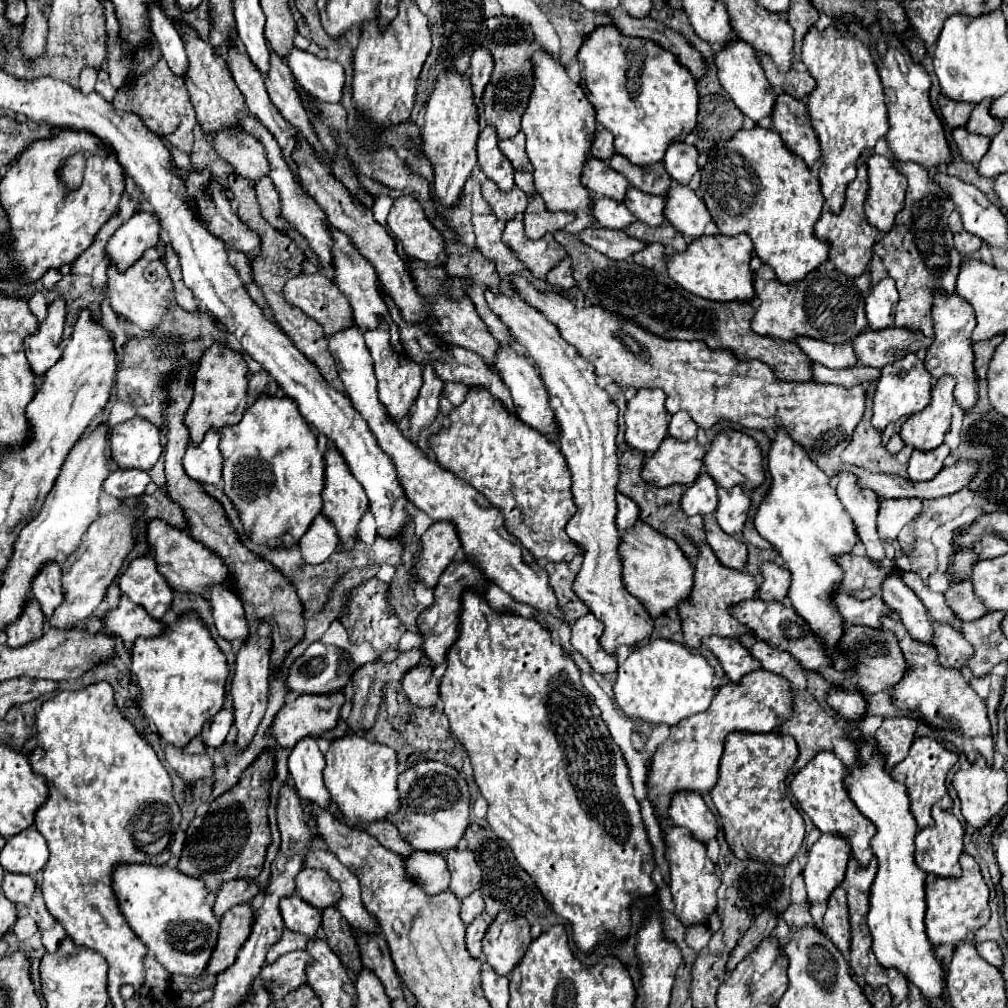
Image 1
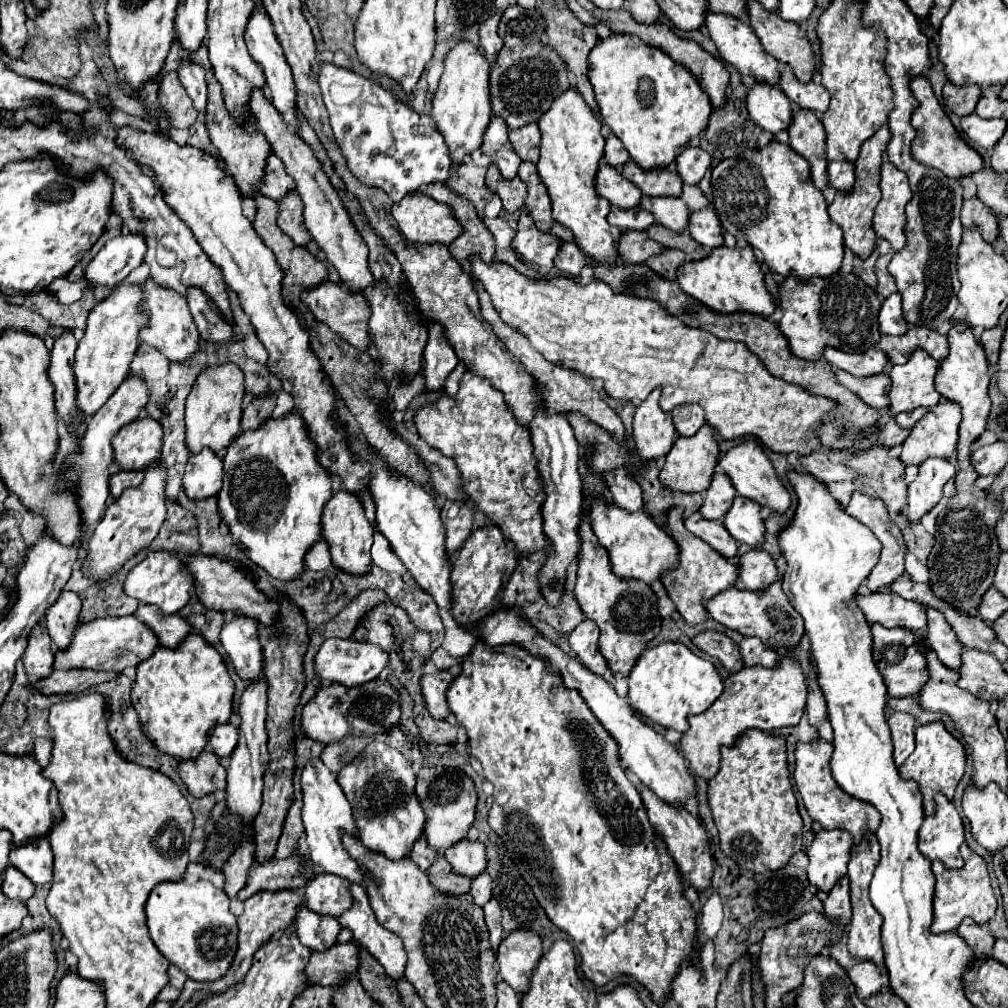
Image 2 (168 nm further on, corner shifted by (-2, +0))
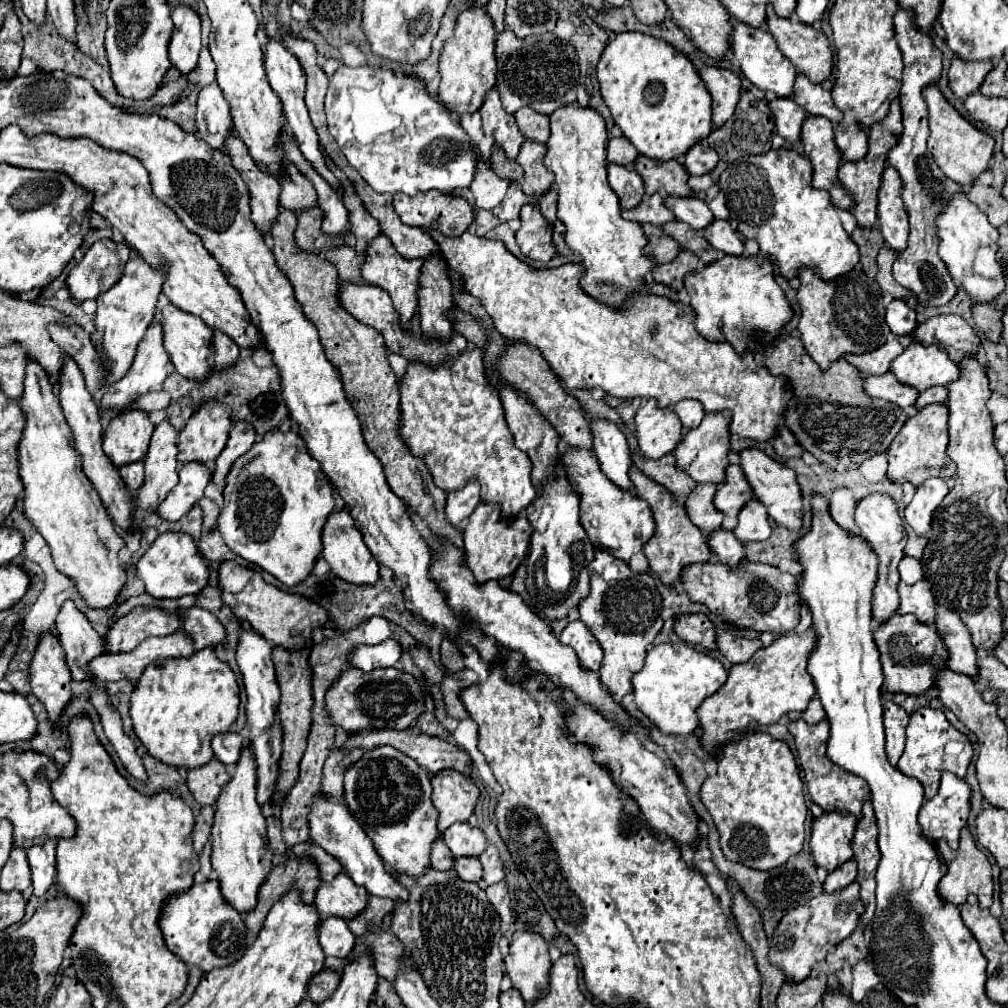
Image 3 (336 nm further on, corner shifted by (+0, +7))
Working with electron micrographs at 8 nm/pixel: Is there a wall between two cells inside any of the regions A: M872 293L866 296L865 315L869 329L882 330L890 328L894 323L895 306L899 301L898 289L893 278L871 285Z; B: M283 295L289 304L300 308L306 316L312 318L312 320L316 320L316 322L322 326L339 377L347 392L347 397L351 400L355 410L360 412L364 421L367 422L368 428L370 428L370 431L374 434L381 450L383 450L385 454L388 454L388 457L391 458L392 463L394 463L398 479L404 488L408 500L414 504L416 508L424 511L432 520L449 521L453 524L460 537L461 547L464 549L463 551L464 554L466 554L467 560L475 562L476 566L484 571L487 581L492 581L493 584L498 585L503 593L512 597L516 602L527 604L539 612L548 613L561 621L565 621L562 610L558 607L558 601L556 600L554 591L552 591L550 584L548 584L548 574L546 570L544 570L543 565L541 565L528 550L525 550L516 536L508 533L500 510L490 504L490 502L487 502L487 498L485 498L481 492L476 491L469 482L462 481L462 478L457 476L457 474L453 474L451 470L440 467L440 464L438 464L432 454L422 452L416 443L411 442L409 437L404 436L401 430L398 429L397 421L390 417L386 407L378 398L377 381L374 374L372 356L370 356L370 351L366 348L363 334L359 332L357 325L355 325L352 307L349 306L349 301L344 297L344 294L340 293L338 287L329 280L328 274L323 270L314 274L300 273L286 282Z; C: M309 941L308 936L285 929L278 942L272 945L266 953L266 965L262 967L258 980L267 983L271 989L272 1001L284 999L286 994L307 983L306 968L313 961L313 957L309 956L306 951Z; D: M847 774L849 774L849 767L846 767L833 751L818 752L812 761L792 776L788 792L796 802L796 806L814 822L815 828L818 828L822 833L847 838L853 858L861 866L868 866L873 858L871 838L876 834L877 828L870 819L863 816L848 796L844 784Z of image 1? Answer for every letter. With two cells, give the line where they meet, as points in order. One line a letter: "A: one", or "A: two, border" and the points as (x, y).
A: one
B: two, border (355, 325), (341, 330), (327, 337)
C: two, border (305, 951), (303, 949), (294, 949), (280, 955), (272, 963), (266, 964)
D: one

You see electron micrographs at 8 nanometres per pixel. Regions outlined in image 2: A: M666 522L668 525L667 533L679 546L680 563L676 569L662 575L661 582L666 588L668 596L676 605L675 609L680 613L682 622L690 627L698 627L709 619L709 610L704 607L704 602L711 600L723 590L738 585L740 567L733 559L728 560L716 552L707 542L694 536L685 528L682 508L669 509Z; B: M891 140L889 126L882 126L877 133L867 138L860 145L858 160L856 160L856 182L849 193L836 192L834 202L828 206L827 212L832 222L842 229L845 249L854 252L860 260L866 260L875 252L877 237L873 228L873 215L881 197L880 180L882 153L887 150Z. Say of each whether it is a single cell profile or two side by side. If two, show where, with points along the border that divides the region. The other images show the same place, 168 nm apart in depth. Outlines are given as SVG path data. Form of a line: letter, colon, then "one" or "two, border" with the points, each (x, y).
A: one
B: one

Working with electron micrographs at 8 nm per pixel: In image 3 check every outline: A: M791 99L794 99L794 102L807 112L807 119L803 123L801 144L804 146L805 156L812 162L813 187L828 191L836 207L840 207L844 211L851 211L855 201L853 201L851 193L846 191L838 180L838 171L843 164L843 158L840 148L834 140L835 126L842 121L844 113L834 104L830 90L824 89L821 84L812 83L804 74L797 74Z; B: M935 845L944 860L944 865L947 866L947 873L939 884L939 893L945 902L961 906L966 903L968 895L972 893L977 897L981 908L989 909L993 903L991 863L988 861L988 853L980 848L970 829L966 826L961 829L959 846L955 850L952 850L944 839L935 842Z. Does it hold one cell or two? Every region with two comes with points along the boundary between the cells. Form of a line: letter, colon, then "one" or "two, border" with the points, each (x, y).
A: two, border (807, 114), (827, 117), (835, 125)
B: one

